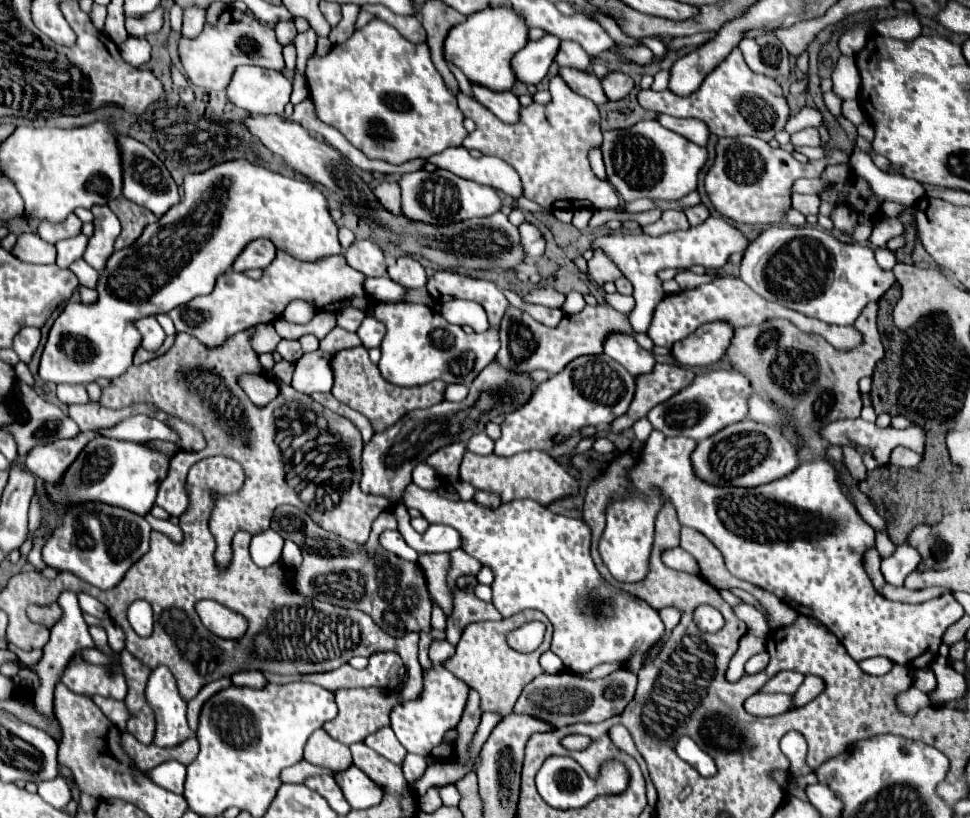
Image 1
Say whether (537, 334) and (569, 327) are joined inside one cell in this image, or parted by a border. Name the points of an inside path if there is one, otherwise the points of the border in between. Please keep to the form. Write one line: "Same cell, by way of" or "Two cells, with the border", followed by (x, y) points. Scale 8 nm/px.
Same cell, by way of (547, 333)

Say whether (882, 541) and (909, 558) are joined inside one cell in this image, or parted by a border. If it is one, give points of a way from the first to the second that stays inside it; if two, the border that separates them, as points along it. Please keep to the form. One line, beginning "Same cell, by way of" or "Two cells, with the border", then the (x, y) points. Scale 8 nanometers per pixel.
Two cells, with the border (883, 558), (886, 558), (889, 554), (893, 553), (893, 550), (895, 549), (895, 544)

